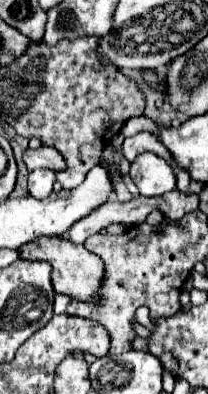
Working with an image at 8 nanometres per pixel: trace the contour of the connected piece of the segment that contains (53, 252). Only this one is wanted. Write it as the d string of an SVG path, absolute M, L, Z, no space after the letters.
M41 236L41 240L33 240L29 244L23 244L19 248L19 258L23 260L45 260L51 264L51 284L57 294L67 294L75 300L91 300L93 294L99 290L103 280L103 262L99 256L91 254L83 246L73 244L67 238L61 236Z

